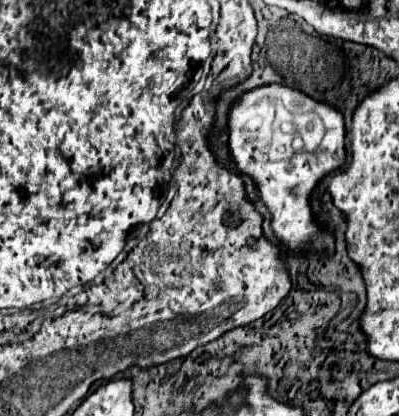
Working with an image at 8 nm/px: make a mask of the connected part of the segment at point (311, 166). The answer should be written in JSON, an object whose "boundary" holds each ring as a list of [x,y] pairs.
{"boundary":[[[266,85],[242,95],[240,103],[230,109],[228,127],[230,155],[238,169],[258,183],[258,193],[268,203],[272,221],[278,219],[272,229],[280,243],[290,251],[306,251],[310,247],[332,249],[332,233],[312,217],[310,191],[324,175],[344,165],[344,121],[340,111],[312,101],[298,89]]]}

